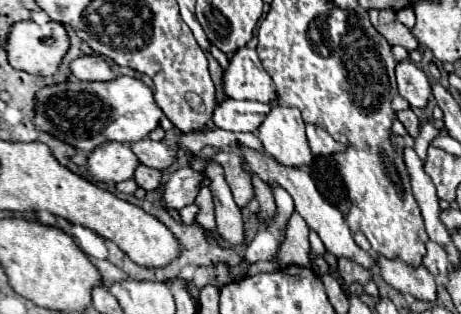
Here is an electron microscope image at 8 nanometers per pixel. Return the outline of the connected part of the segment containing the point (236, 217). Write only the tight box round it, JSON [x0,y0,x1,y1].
[207,163,245,245]

